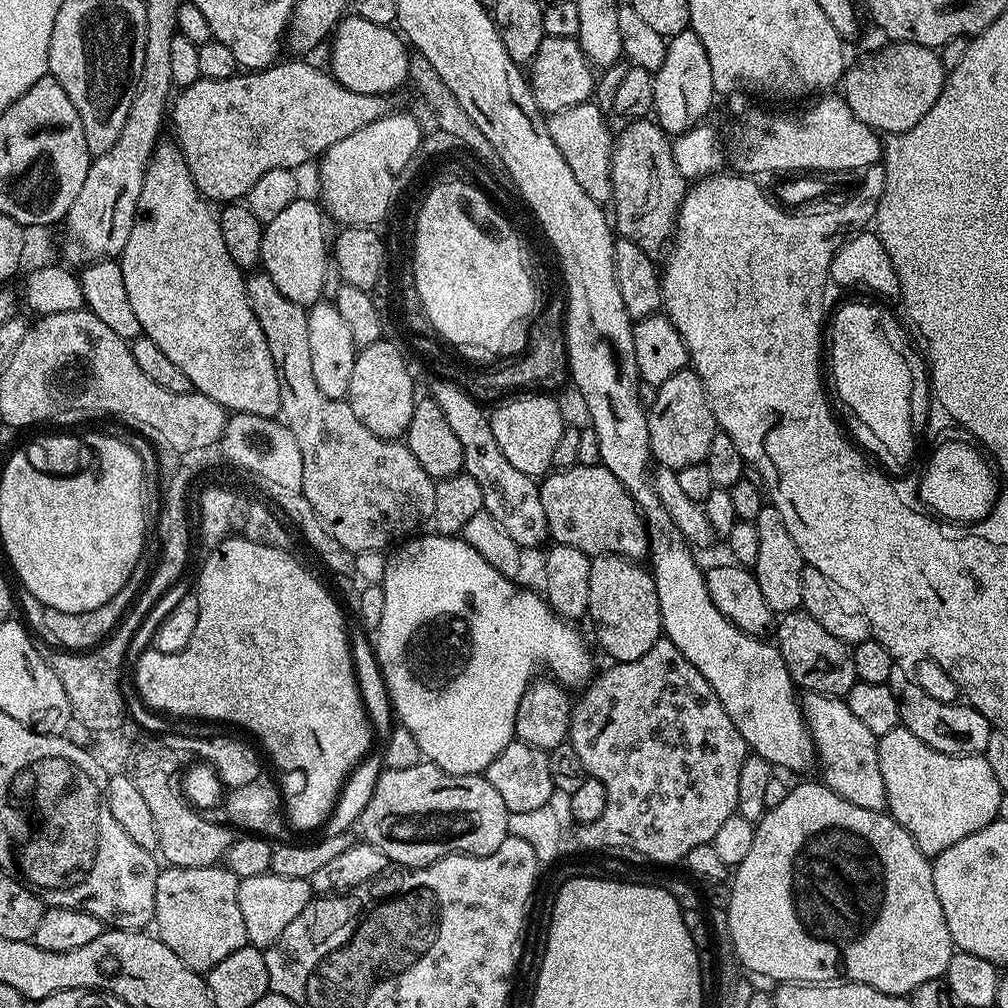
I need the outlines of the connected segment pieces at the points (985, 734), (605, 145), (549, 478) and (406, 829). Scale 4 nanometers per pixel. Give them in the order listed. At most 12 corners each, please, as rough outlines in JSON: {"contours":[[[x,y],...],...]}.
{"contours":[[[900,670],[888,679],[903,728],[951,756],[987,753],[991,720],[947,704]],[[595,102],[547,117],[578,186],[612,199],[612,145]],[[603,464],[539,481],[549,537],[587,556],[649,555],[632,495]],[[383,769],[358,828],[393,865],[509,836],[483,775]]]}

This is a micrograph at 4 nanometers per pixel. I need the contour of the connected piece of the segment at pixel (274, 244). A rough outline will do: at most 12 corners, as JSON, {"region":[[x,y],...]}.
{"region":[[315,199],[264,224],[260,264],[290,302],[323,294],[330,240]]}

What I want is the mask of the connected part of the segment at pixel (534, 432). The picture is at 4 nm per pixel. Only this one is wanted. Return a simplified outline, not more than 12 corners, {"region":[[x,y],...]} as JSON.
{"region":[[552,394],[497,403],[494,439],[514,470],[543,477],[566,427]]}

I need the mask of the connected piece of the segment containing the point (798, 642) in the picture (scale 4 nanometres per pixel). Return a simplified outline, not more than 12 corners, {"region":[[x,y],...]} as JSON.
{"region":[[809,612],[783,613],[774,643],[797,689],[844,698],[852,648]]}

